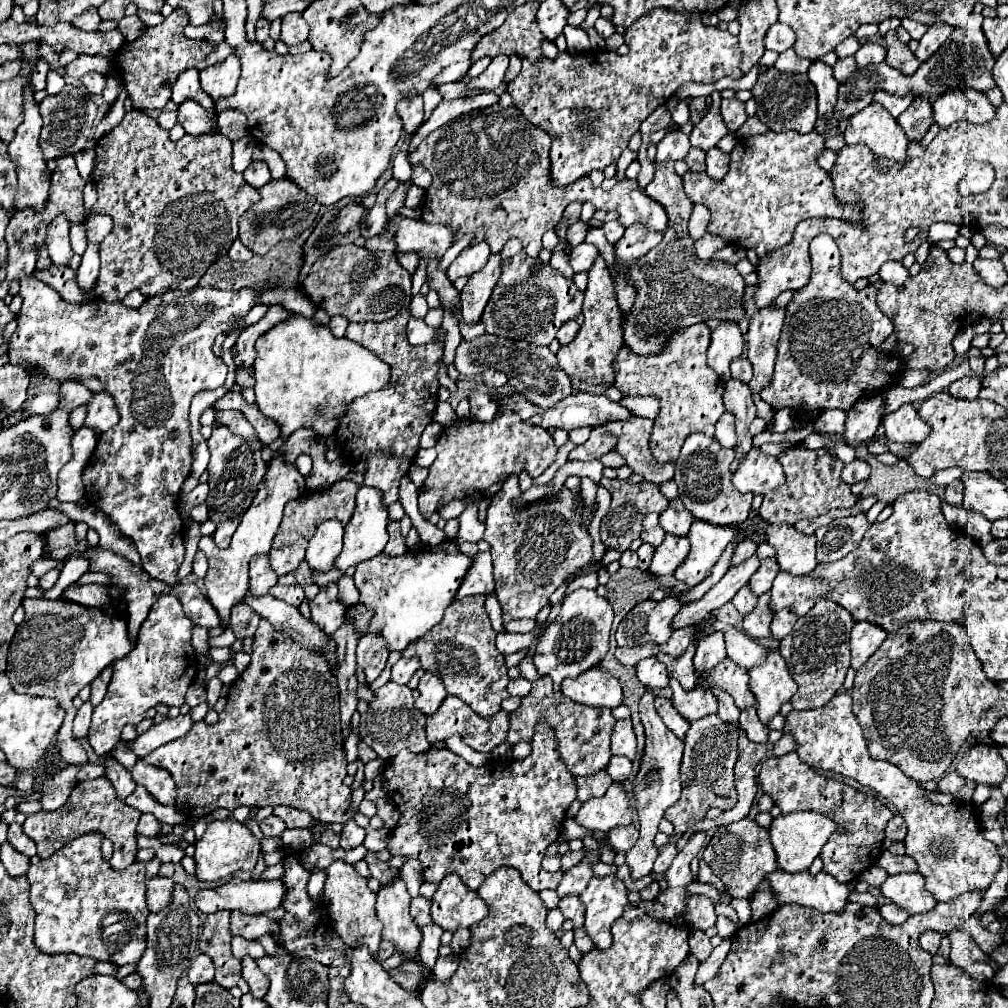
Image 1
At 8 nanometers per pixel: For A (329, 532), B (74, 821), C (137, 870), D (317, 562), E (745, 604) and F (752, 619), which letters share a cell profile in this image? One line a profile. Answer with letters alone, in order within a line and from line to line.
A D
B
C
E
F

